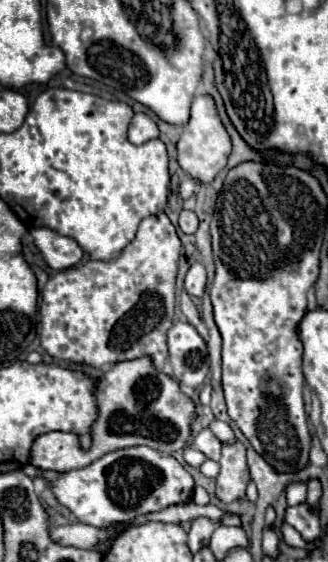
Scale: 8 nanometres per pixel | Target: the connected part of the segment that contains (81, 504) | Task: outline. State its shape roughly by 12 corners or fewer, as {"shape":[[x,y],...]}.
{"shape":[[152,447],[46,479],[80,523],[126,531],[188,503],[192,475]]}

